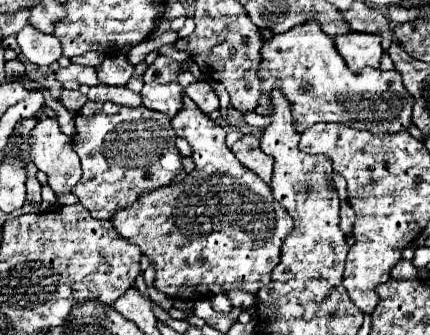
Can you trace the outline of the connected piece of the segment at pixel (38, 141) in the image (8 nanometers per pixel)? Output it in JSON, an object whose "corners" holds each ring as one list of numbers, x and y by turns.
{"corners":[[42,118,30,136,30,158,48,176,48,186,56,196,70,192,82,176,80,158,72,150,72,140,60,132,56,118]]}

